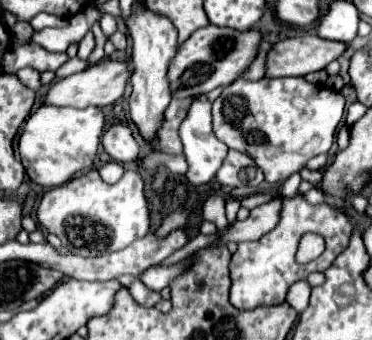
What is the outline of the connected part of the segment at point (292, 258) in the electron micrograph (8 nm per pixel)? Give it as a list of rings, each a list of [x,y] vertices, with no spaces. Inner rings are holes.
[[[304,196],[286,198],[286,206],[282,212],[280,224],[272,232],[264,234],[258,242],[256,240],[254,242],[240,242],[238,250],[232,254],[230,304],[238,310],[282,304],[294,282],[306,280],[306,276],[310,272],[324,272],[334,262],[334,258],[348,246],[350,234],[352,234],[352,226],[348,222],[348,218],[344,214],[340,214],[338,210],[330,208],[328,204],[310,206],[304,200]],[[308,232],[320,234],[326,242],[326,250],[316,260],[312,260],[308,264],[298,264],[296,262],[298,242]]]

